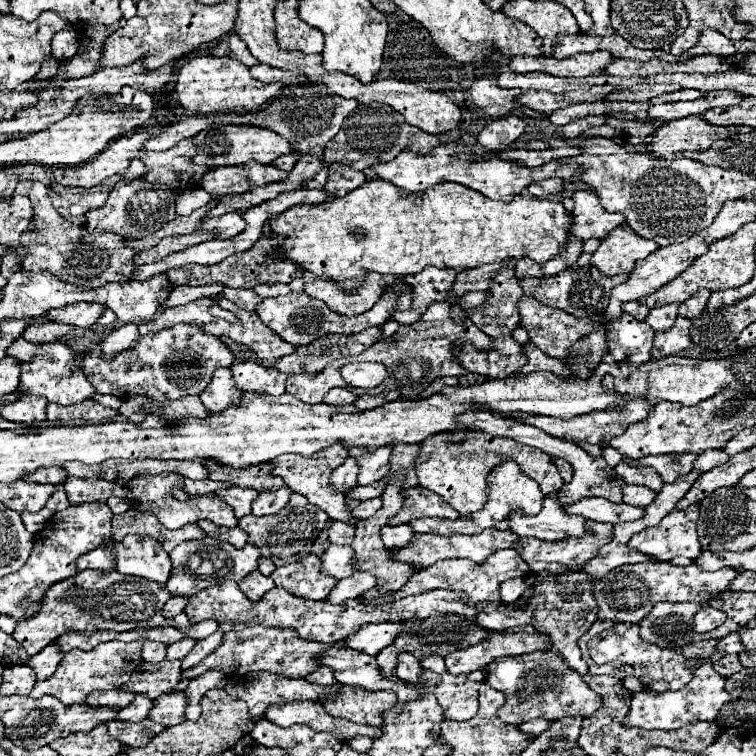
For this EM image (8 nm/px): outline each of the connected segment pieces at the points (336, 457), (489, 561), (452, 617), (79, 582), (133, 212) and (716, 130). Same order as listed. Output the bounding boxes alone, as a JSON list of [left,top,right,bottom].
[[274,446,358,524],[392,548,530,604],[376,614,488,678],[14,570,172,654],[84,184,176,240],[648,116,736,160]]

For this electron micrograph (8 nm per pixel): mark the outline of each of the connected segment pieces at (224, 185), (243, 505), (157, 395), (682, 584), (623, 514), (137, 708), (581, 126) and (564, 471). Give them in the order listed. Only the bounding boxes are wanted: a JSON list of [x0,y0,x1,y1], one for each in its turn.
[[200,162,288,196],[222,486,258,518],[84,324,234,402],[594,560,736,624],[564,498,646,524],[116,694,152,722],[558,116,606,140],[552,458,572,482]]

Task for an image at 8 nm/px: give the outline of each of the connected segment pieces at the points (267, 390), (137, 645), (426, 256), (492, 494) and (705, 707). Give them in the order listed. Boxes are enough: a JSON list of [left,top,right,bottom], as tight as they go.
[[232,362,286,396],[30,640,142,704],[270,180,572,294],[408,462,544,536],[624,662,730,730]]

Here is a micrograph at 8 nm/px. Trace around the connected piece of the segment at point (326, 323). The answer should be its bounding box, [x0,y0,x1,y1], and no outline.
[256,288,400,346]

